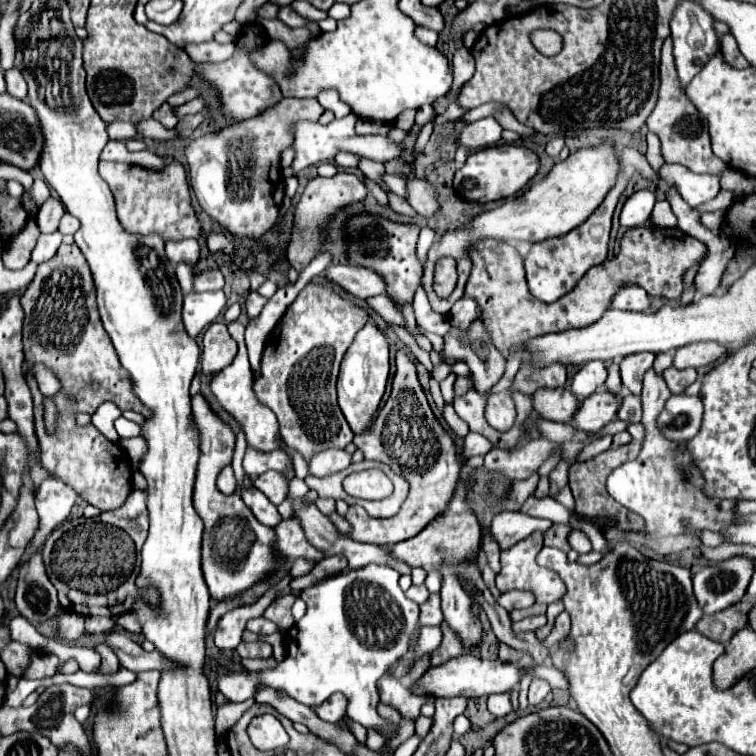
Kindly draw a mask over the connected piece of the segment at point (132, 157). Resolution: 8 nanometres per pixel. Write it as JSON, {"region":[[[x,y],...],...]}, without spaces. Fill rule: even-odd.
{"region":[[[109,140],[101,152],[101,160],[103,162],[127,162],[127,164],[141,166],[141,152],[129,152],[123,142]]]}

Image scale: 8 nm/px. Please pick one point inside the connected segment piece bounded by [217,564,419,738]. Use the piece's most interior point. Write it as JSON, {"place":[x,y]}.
{"place":[357,625]}

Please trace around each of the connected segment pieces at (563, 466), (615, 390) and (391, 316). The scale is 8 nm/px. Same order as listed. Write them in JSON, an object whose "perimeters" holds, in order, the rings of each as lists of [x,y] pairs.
{"perimeters":[[[[561,460],[561,462],[555,466],[555,470],[549,474],[549,480],[551,480],[549,496],[551,496],[551,498],[557,498],[559,490],[567,486],[567,482],[569,482],[569,478],[567,478],[567,470],[569,470],[569,464]]],[[[609,364],[609,376],[607,376],[607,390],[615,396],[621,398],[621,378],[619,378],[619,366],[617,364]]],[[[389,294],[375,296],[375,298],[367,300],[367,302],[369,302],[369,306],[371,306],[377,314],[381,314],[389,324],[395,324],[395,326],[401,326],[401,328],[407,330],[407,322],[405,322],[405,318],[403,318],[403,312],[401,312],[399,304],[397,304]]]]}

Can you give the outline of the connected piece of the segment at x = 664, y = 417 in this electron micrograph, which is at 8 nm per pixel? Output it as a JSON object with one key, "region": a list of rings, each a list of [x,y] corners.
{"region":[[[671,396],[659,416],[659,426],[669,440],[691,440],[701,428],[703,402],[699,396]]]}

